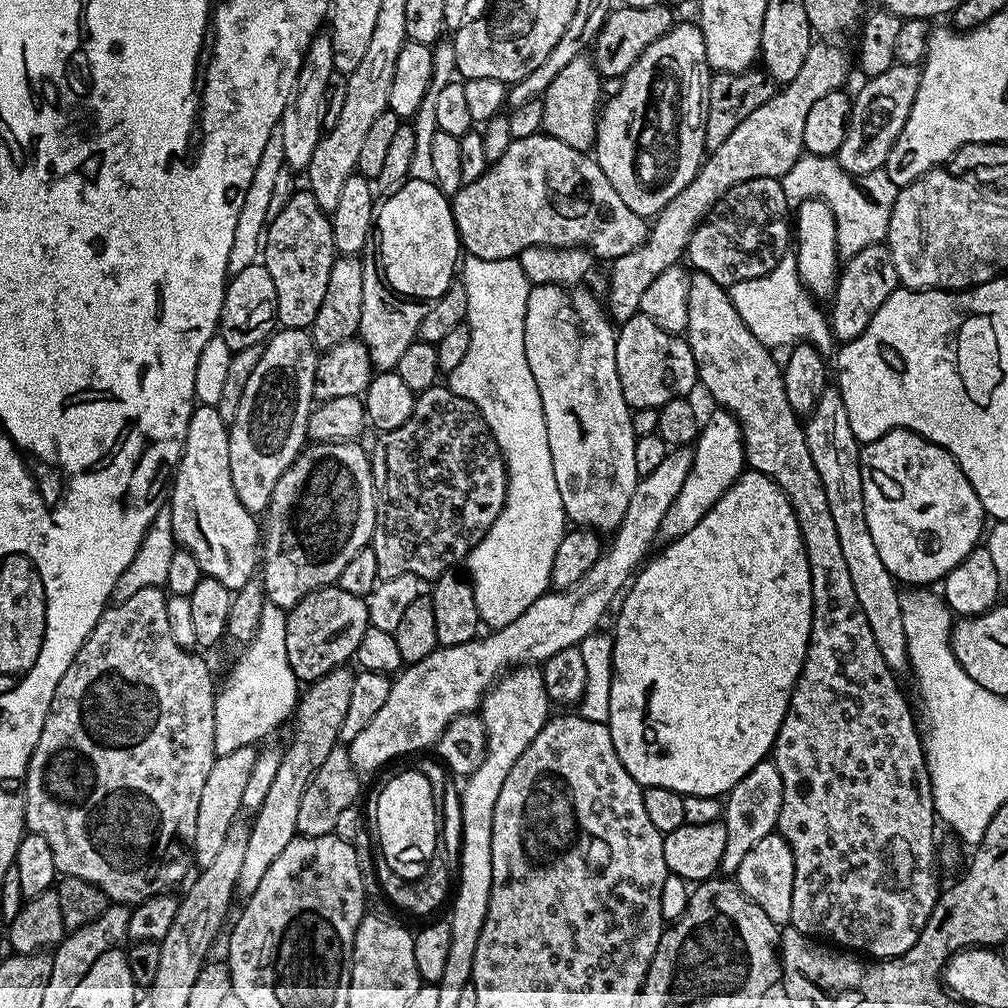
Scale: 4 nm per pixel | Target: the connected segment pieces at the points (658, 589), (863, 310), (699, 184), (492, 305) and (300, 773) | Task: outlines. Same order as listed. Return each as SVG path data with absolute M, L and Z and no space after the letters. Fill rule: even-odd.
M751 470L744 471L744 473L736 479L734 486L730 486L730 490L726 490L726 494L722 494L722 498L718 498L718 502L714 502L712 509L704 515L702 522L698 522L698 526L694 526L694 530L690 530L686 534L682 534L682 538L665 543L663 547L664 556L653 555L646 564L648 572L641 571L638 578L631 581L630 587L623 593L622 596L622 601L624 600L624 612L617 614L616 632L614 631L616 659L614 661L612 685L610 686L610 718L608 719L607 725L610 730L610 734L614 738L614 746L618 750L618 758L622 758L622 762L626 766L628 773L636 780L639 780L644 788L662 786L663 788L672 788L676 792L679 792L683 797L715 796L720 798L731 790L736 785L736 782L743 778L745 772L749 772L749 770L751 770L754 764L757 764L760 759L769 755L772 745L776 743L776 729L779 724L783 722L784 709L788 707L788 703L792 697L794 678L800 675L800 665L802 661L808 657L808 633L810 631L808 555L804 549L802 534L798 530L798 518L796 517L796 512L790 506L790 502L786 498L786 494L779 492L774 481L770 478L766 478L766 474Z
M887 243L866 246L866 250L858 250L858 254L847 257L843 263L844 269L836 280L836 293L832 296L830 327L837 341L847 342L858 338L866 326L870 326L870 318L878 314L882 302L890 298L900 279L898 270L894 270L894 258L890 258Z
M813 42L810 50L806 54L806 59L802 62L802 67L798 69L798 75L792 79L789 84L777 87L776 93L763 106L758 106L754 114L747 116L739 126L718 146L718 150L708 152L703 164L700 165L698 174L678 194L669 202L659 216L651 221L648 229L648 237L642 246L630 250L630 254L622 254L617 260L611 261L608 272L608 300L606 296L606 311L613 321L623 322L640 312L640 299L642 294L662 274L662 270L677 267L681 263L682 257L688 251L688 243L694 231L712 211L712 207L719 202L722 197L734 186L738 186L747 180L754 178L774 178L780 180L798 162L801 156L805 155L804 143L802 142L802 133L806 131L806 114L818 103L825 94L839 92L845 87L844 83L848 80L848 56L840 49L841 45L836 42Z
M465 255L462 260L462 283L466 286L470 350L466 350L466 358L462 358L458 370L447 373L446 386L454 394L474 402L502 450L508 471L508 493L502 514L498 514L494 526L490 526L482 542L472 548L466 561L466 572L474 590L480 619L489 629L495 630L514 622L514 618L518 618L526 606L549 591L552 582L550 566L554 566L554 553L558 551L558 542L562 542L566 531L566 517L562 494L558 494L558 481L554 478L554 462L550 458L550 442L546 438L542 398L538 394L534 374L530 374L530 362L526 362L524 323L530 287L526 274L522 274L522 266L516 258L487 260Z
M345 666L330 670L330 674L326 674L322 678L311 681L307 685L308 688L299 693L294 709L294 721L296 725L292 728L292 741L280 753L280 761L278 762L278 770L274 777L274 782L270 786L270 790L266 793L266 798L262 798L262 806L254 814L256 821L251 821L248 829L248 841L246 842L246 855L242 858L242 870L238 870L238 882L236 883L236 896L247 898L250 894L254 894L254 890L258 890L262 878L266 874L266 870L270 870L270 862L274 862L274 858L278 858L278 854L282 854L282 850L286 850L286 846L290 846L290 842L296 839L298 833L298 810L302 806L302 794L306 790L306 786L310 782L310 778L314 778L314 774L318 770L318 766L322 766L322 762L326 762L326 757L330 754L330 750L338 747L340 740L340 731L342 730L342 721L346 718L346 710L350 703L350 694L354 687L354 672L351 667Z

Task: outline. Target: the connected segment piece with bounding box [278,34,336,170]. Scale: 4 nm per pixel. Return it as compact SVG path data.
M318 34L306 50L296 79L296 91L278 125L278 131L282 134L284 162L289 169L307 169L310 158L314 158L314 146L318 146L322 135L323 106L326 102L328 83L335 72L332 37L328 34Z

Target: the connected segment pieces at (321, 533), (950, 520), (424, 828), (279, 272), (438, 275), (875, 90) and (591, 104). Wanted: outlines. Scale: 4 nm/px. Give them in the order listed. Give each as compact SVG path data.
M346 440L309 443L301 448L282 478L278 478L268 504L268 521L262 524L262 583L267 603L287 610L306 598L306 594L335 585L350 558L369 547L376 525L376 491L369 453L358 445Z
M895 428L892 432L887 432L882 438L871 440L869 444L861 447L860 469L862 470L862 494L866 502L866 526L870 526L870 535L874 538L874 547L878 549L878 558L882 558L886 570L890 570L890 574L896 577L901 585L932 586L935 580L936 583L943 581L948 572L954 570L954 566L958 566L958 562L967 558L981 543L986 532L986 523L984 524L986 513L982 502L978 498L978 494L974 494L974 486L970 486L970 478L966 478L962 466L958 466L955 458L942 446L922 438L917 432L907 432L905 428Z
M421 770L400 772L392 776L380 788L376 796L376 828L374 824L374 840L378 845L379 855L384 856L390 870L405 882L416 882L428 872L432 859L436 856L436 807L438 801L431 789L427 776Z
M307 190L296 192L271 217L262 241L262 263L270 270L274 290L278 294L275 323L280 328L311 329L318 310L326 299L326 285L330 283L330 266L338 255L329 213L314 202L314 194Z
M418 174L404 181L390 194L390 202L382 210L382 250L384 266L392 286L408 286L408 282L422 282L414 288L432 288L434 299L442 298L454 283L458 261L462 256L460 236L452 217L449 197L445 196L434 180L418 182Z
M894 63L890 70L882 70L882 74L869 76L863 82L860 93L855 93L852 101L846 138L834 157L842 170L856 176L883 168L888 161L898 134L902 134L902 126L906 126L906 118L910 118L914 98L918 98L920 68L914 64Z
M587 55L578 56L572 62L567 63L542 95L544 102L543 131L549 136L566 142L566 146L574 146L574 150L588 152L596 142L598 113L602 108L600 83L602 83L600 71Z

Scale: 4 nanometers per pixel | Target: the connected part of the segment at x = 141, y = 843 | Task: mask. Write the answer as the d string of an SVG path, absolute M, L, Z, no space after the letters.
M163 587L147 588L146 590L138 590L138 594L126 598L126 602L121 604L112 604L105 608L104 612L98 618L98 622L94 626L94 630L86 638L86 642L78 650L78 654L74 658L74 662L70 662L70 666L66 670L66 674L62 674L62 682L58 682L58 686L54 690L54 698L50 702L50 710L46 714L46 722L42 726L42 734L38 738L38 746L34 746L34 754L28 763L28 773L24 779L24 822L27 831L34 836L46 838L46 842L50 845L50 854L54 854L54 866L57 873L64 876L73 876L74 878L82 878L86 882L96 884L98 890L102 890L108 895L109 901L114 904L126 904L135 906L144 900L148 900L151 896L158 896L169 891L171 884L176 884L188 872L188 867L193 867L194 853L192 843L194 842L194 822L198 818L198 802L202 795L202 786L206 783L206 777L210 775L210 766L217 758L216 747L214 746L214 726L216 725L216 694L217 685L212 685L212 672L208 669L208 664L195 651L178 646L178 642L174 642L174 634L170 634L170 621L166 618L166 606L168 605L168 596Z

